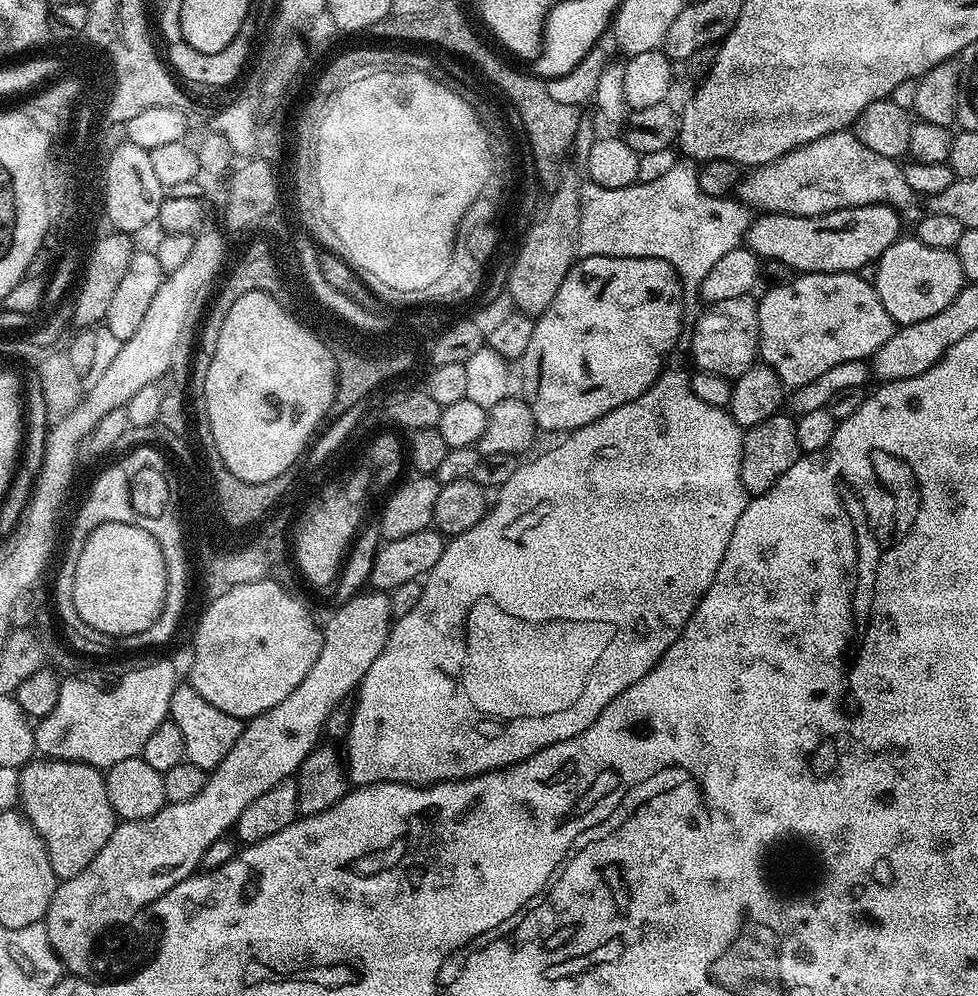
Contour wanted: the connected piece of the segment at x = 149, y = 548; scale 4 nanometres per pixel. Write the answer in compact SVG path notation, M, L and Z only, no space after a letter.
M106 522L98 526L98 530L91 532L82 546L72 583L74 606L78 614L82 614L82 622L86 622L86 626L94 626L101 637L125 638L146 631L165 611L164 595L167 585L166 562L156 539L135 522Z

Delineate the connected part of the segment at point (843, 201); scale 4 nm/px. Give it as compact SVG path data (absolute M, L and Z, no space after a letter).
M852 130L826 134L790 150L790 154L782 154L782 158L774 162L759 164L741 179L738 196L749 209L757 208L757 213L777 212L791 216L821 216L834 210L871 204L889 204L904 210L914 200L910 186L906 186L903 167L862 146Z

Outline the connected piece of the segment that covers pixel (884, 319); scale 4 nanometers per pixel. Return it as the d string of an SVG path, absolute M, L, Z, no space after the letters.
M805 272L793 275L791 277L793 280L789 284L780 284L777 288L770 289L764 297L759 297L757 306L758 330L760 331L758 356L763 363L772 367L774 374L778 374L778 378L783 382L785 389L795 390L806 386L810 382L814 382L814 378L822 378L822 374L826 374L826 370L834 370L834 366L838 366L842 362L867 361L883 344L890 342L890 338L896 333L898 325L896 321L890 318L890 314L886 314L886 306L882 306L882 298L878 298L875 283L871 279L863 280L862 277L863 275L854 272Z

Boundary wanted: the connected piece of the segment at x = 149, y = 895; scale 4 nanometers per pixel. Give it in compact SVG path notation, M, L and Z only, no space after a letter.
M361 591L351 600L343 601L339 607L328 621L323 621L318 662L310 666L310 674L306 674L306 678L302 678L302 682L298 682L298 686L294 686L294 690L290 690L290 694L282 698L278 706L251 717L245 723L238 742L234 742L230 754L218 762L198 795L189 798L187 802L165 803L164 808L150 818L117 823L106 846L94 854L94 862L90 862L82 874L74 874L74 878L57 883L42 923L46 926L50 946L69 973L75 974L79 968L85 968L84 956L88 956L88 944L92 944L92 936L96 936L104 924L138 914L142 906L155 904L162 894L193 875L200 868L202 854L206 854L207 848L235 829L242 810L246 810L254 798L266 794L270 786L278 786L278 782L295 777L300 770L300 763L321 743L331 711L359 689L366 670L370 670L370 666L374 666L374 658L382 654L388 641L388 631L394 623L390 602L383 592Z

